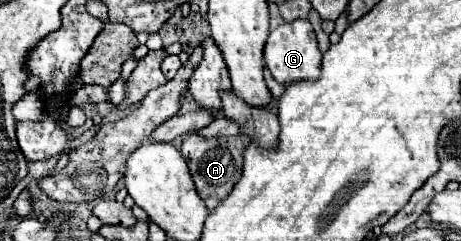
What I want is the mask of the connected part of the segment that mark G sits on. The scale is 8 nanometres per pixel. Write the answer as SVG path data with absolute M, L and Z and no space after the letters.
M297 19L293 23L285 23L269 33L265 45L265 65L271 71L273 79L281 85L291 85L295 81L313 81L319 79L321 73L321 51L317 47L317 37L307 19Z

